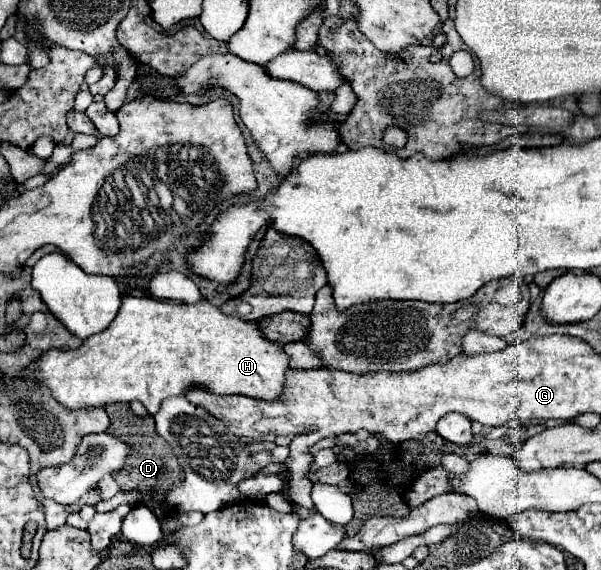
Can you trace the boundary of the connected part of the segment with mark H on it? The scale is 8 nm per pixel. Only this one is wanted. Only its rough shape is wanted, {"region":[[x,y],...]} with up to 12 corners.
{"region":[[124,295],[20,381],[68,409],[192,385],[272,401],[288,357],[208,301]]}

